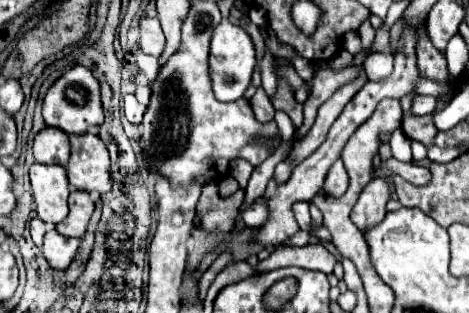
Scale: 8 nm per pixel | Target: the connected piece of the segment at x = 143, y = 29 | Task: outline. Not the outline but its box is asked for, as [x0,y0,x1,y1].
[140,17,164,57]

